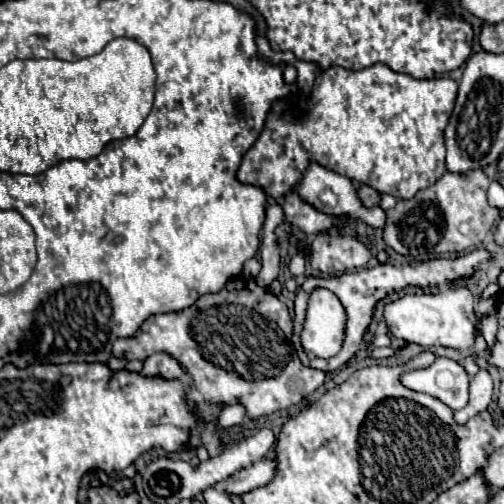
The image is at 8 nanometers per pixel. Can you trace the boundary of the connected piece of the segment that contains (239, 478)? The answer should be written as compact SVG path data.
M276 458L260 460L258 464L252 464L250 468L244 468L242 472L230 476L230 480L226 482L228 494L242 496L258 486L266 486L274 478L274 474L276 474Z

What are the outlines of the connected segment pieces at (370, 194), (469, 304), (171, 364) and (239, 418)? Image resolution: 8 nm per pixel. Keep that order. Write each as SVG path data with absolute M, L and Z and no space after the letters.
M362 184L356 192L358 192L358 198L360 198L362 206L372 208L372 206L378 206L378 204L380 204L380 192L378 192L378 190L374 190L372 186Z
M452 288L444 294L408 294L384 308L384 318L394 338L402 338L420 346L444 346L454 350L470 350L476 340L474 298L468 288Z
M156 352L144 360L142 374L144 376L164 376L166 380L170 380L170 378L182 378L186 374L186 370L170 354Z
M232 404L226 406L218 418L218 426L222 428L232 428L232 426L242 426L246 422L246 410L242 404Z

